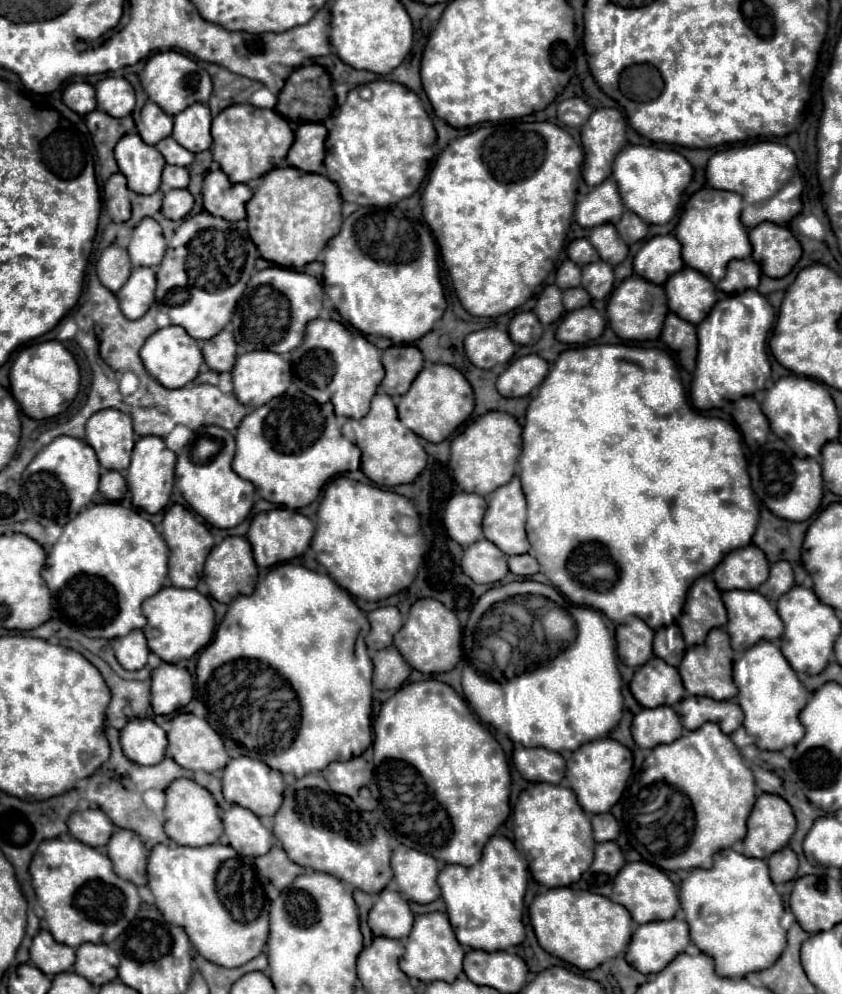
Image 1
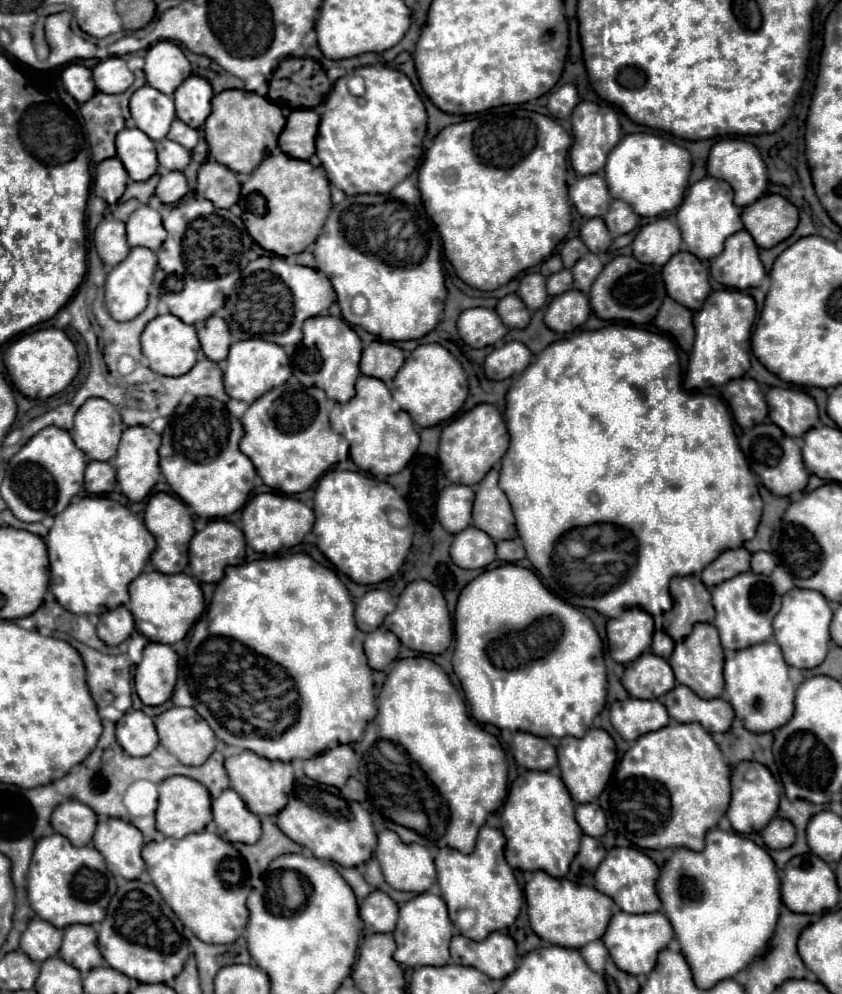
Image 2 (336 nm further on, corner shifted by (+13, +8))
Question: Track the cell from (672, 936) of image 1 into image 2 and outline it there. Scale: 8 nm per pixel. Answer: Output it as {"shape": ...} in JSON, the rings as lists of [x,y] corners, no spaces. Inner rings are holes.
{"shape":[[[616,911],[610,919],[610,925],[608,925],[602,941],[608,947],[610,957],[618,969],[622,969],[630,975],[648,975],[654,969],[658,951],[666,949],[666,945],[670,943],[672,937],[674,937],[672,925],[666,919],[666,915],[660,911],[642,913],[642,915],[630,915],[624,911]]]}

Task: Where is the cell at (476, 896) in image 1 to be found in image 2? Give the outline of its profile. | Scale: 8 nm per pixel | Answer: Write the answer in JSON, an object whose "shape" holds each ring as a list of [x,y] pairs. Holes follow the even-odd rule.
{"shape":[[[484,825],[476,839],[476,849],[470,855],[444,847],[436,855],[437,881],[442,899],[448,905],[448,914],[459,932],[470,939],[486,939],[492,931],[508,929],[522,907],[524,895],[516,883],[512,867],[504,859],[506,839],[500,829]]]}

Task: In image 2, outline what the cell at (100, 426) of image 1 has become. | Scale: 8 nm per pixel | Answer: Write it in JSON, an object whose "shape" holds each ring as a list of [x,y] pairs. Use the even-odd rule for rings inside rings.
{"shape":[[[88,399],[74,417],[72,439],[88,459],[108,461],[116,455],[124,431],[120,413],[106,399]]]}

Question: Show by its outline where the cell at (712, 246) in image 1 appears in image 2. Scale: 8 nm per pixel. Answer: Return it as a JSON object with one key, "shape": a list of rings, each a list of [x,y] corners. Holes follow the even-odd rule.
{"shape":[[[704,177],[688,189],[684,203],[676,211],[676,221],[682,231],[682,241],[686,251],[698,255],[698,259],[710,259],[722,253],[726,237],[730,237],[732,233],[744,227],[740,219],[740,207],[736,207],[732,199],[734,199],[734,191],[728,182],[714,177]]]}

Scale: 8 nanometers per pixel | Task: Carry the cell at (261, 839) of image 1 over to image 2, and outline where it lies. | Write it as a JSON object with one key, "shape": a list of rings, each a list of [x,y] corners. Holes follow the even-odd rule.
{"shape":[[[226,789],[220,797],[214,799],[212,811],[218,835],[222,835],[222,839],[232,843],[256,843],[260,839],[260,819],[248,811],[246,803],[234,789]]]}

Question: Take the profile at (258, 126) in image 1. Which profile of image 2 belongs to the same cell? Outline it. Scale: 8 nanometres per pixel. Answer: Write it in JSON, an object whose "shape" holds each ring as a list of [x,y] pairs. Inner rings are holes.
{"shape":[[[228,89],[214,95],[212,113],[206,119],[204,133],[210,155],[218,163],[230,167],[236,173],[252,173],[278,145],[278,135],[284,129],[284,123],[286,119],[282,109],[270,103],[266,97],[242,89]]]}

